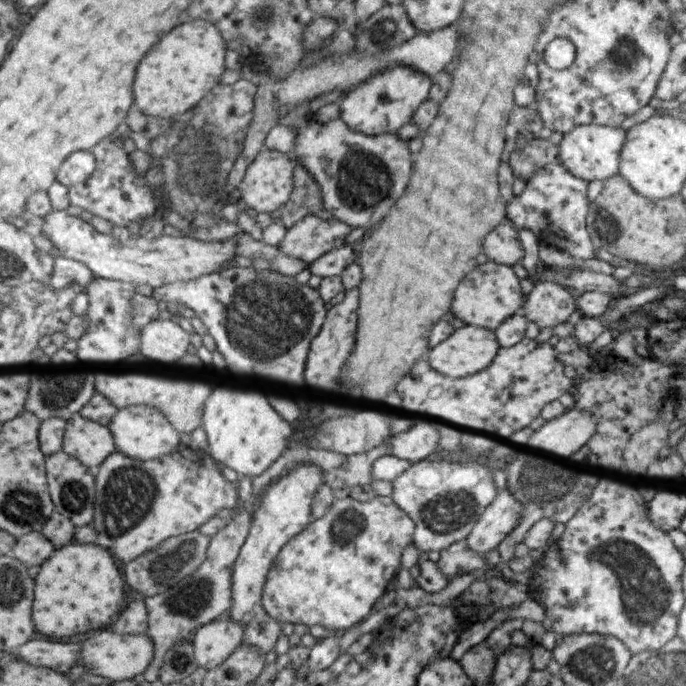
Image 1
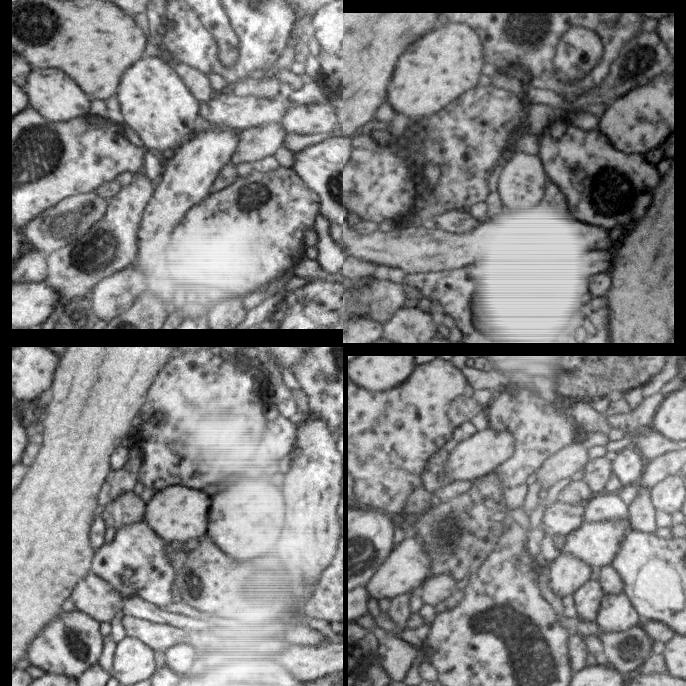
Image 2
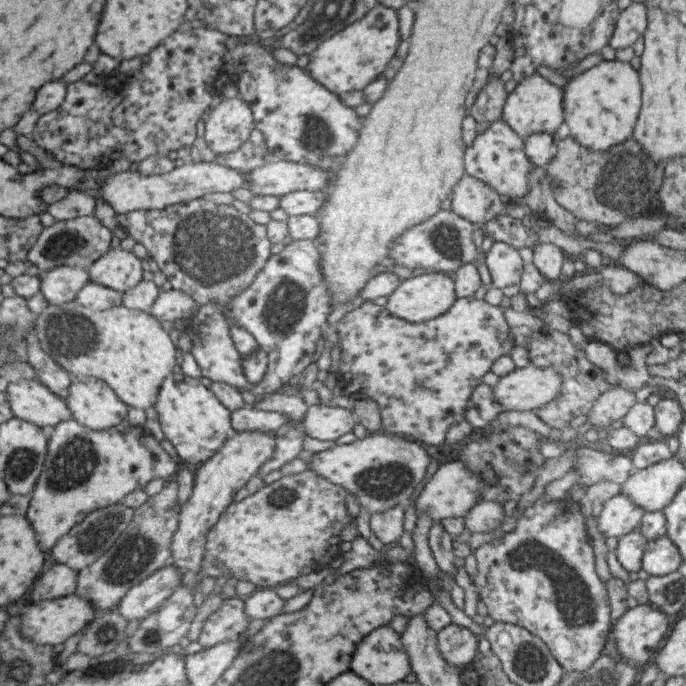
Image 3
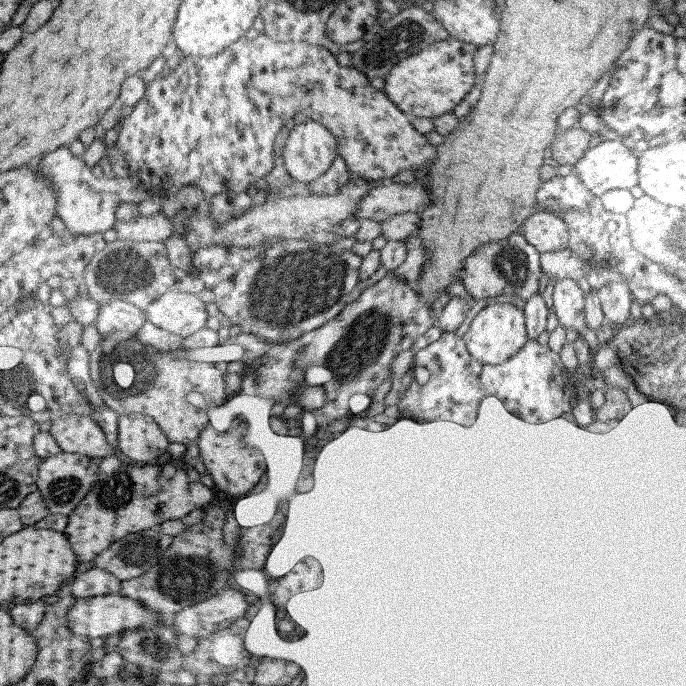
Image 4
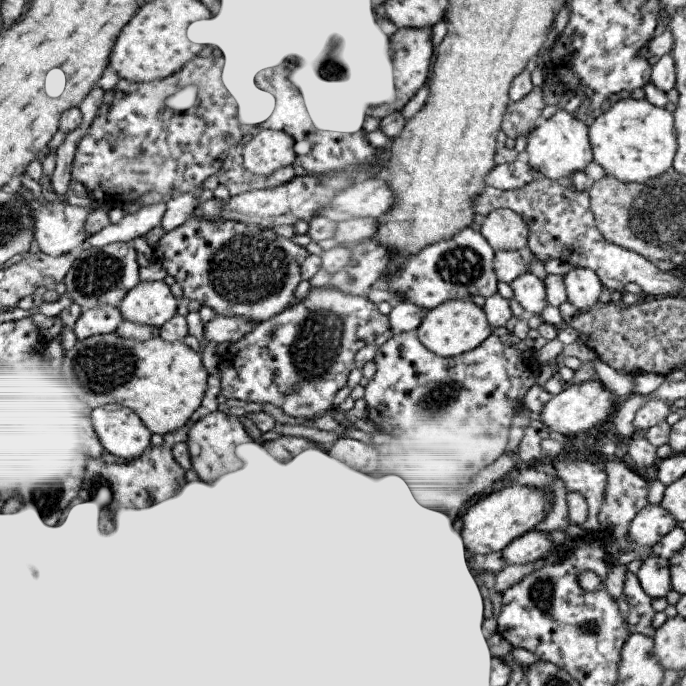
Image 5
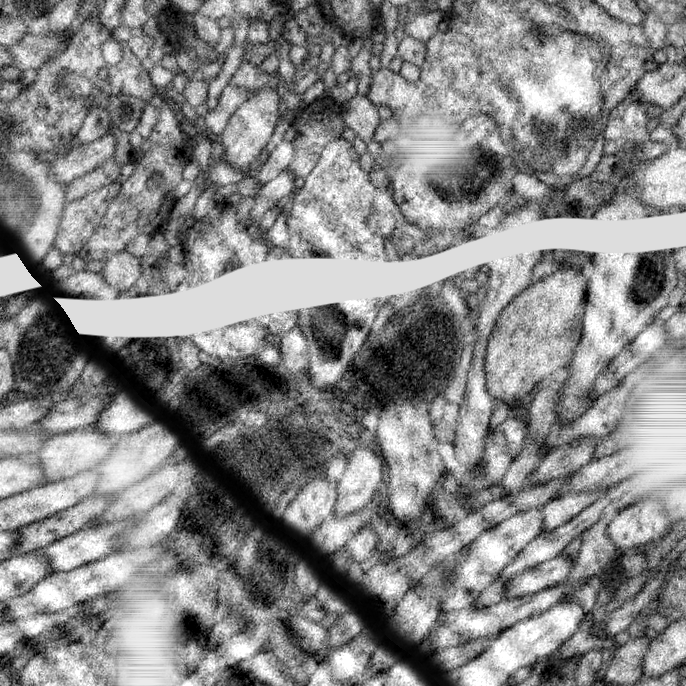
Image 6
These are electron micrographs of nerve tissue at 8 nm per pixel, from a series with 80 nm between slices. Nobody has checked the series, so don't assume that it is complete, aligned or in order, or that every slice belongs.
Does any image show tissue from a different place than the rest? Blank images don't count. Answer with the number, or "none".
6

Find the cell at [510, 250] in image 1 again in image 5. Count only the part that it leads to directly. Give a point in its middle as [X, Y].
[502, 230]

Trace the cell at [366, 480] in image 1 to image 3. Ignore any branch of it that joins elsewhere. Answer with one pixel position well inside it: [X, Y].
[289, 442]

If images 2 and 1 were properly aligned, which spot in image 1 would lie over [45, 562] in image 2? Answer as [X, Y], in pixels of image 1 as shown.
[456, 210]

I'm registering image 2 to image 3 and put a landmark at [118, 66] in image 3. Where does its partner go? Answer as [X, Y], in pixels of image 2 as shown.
[406, 123]

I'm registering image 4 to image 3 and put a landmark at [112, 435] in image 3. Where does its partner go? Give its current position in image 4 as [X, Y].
[153, 468]

